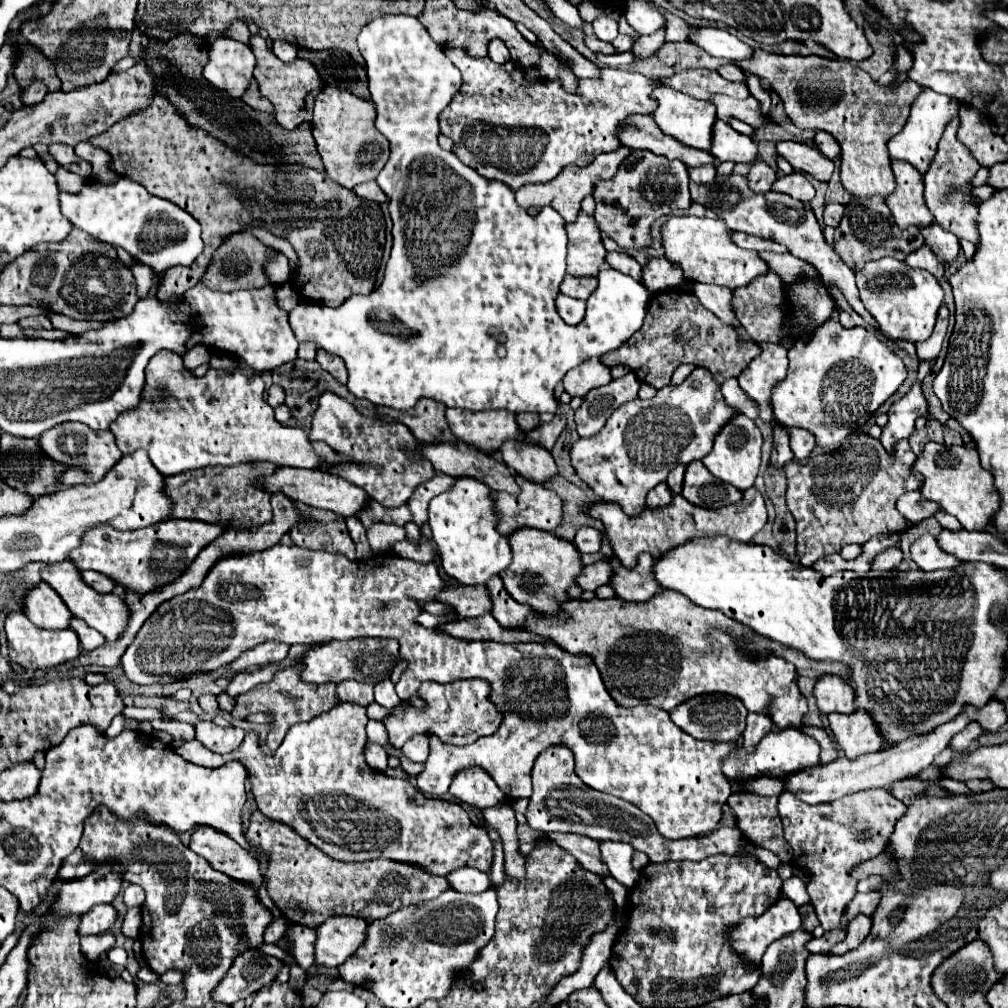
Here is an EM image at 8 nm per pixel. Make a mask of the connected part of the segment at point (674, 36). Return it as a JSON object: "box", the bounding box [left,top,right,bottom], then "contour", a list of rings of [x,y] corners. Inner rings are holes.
{"box":[661,9,693,43],"contour":[[[661,9],[661,13],[667,17],[667,31],[665,31],[665,43],[675,43],[675,41],[687,41],[689,31],[693,29],[689,23],[679,19],[677,15],[671,15],[669,11]]]}

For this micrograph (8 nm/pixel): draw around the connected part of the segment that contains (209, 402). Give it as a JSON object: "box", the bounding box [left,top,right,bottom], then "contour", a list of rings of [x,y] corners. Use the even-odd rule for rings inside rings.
{"box":[111,351,351,477],"contour":[[[161,351],[149,361],[145,373],[147,381],[141,405],[135,411],[119,415],[119,419],[111,423],[111,431],[123,455],[145,449],[151,463],[165,477],[213,465],[229,467],[259,461],[301,469],[351,463],[349,457],[333,451],[327,443],[311,441],[303,429],[277,423],[273,409],[263,401],[263,379],[243,365],[233,371],[209,367],[207,375],[197,379],[183,367],[183,361],[177,355]],[[167,357],[175,361],[161,361]],[[243,401],[247,401],[247,411],[239,407]]]}

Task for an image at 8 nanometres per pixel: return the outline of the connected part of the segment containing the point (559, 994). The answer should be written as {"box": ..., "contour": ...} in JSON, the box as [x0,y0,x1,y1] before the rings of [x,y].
{"box":[545,923,617,1005],"contour":[[[611,923],[603,933],[595,933],[591,943],[583,949],[583,959],[581,959],[581,967],[575,975],[569,975],[567,979],[561,979],[555,985],[555,991],[551,991],[545,1001],[551,1005],[559,1005],[563,1001],[567,1001],[567,997],[571,995],[571,991],[579,991],[589,987],[597,973],[601,971],[603,963],[609,963],[611,957],[611,945],[615,941],[617,935],[617,927],[615,923]]]}

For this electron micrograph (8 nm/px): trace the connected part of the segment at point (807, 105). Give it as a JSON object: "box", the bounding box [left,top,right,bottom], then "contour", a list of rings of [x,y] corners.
{"box":[733,49,921,197],"contour":[[[753,49],[753,55],[743,61],[733,61],[741,71],[753,73],[769,83],[781,97],[785,113],[801,129],[825,129],[841,145],[841,183],[855,197],[865,195],[891,195],[895,177],[891,175],[891,159],[887,143],[895,137],[909,115],[913,99],[921,87],[915,81],[905,81],[897,89],[879,87],[869,73],[861,71],[851,61],[829,61],[823,57],[797,57],[777,55]]]}

